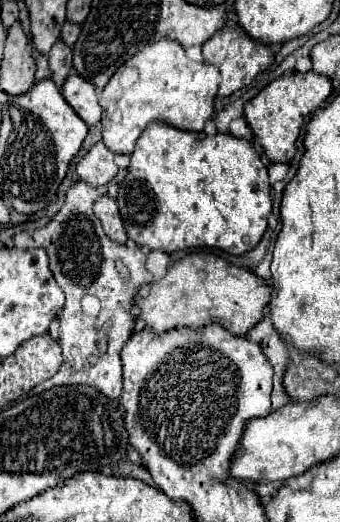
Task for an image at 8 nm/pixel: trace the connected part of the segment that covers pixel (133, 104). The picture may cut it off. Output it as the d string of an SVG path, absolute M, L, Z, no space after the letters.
M151 42L143 52L123 64L99 96L103 108L103 144L113 154L131 154L135 140L151 122L163 122L179 130L201 132L213 116L219 86L219 68L195 62L177 42Z

